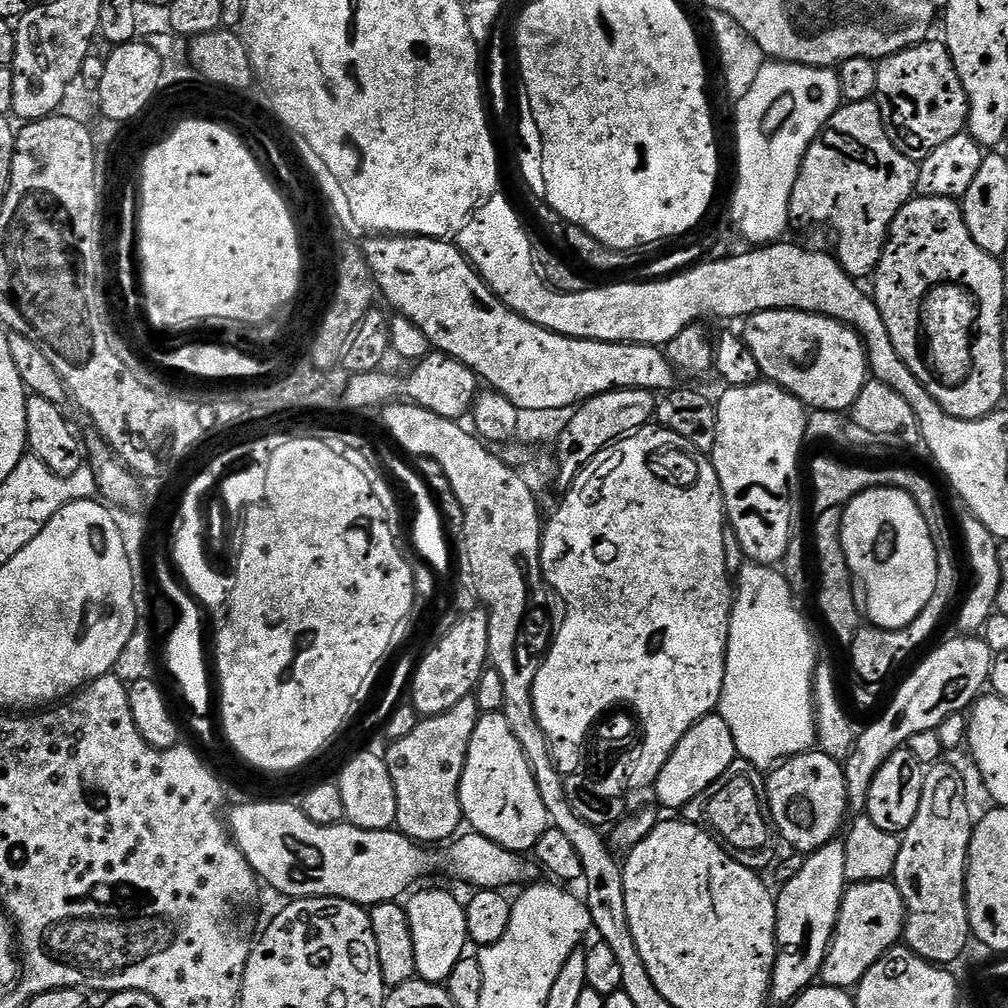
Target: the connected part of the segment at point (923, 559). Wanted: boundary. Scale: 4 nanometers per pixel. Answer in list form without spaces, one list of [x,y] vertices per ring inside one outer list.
[[[871,488],[844,505],[842,511],[842,546],[846,550],[846,562],[862,589],[862,604],[868,607],[868,616],[872,619],[869,621],[875,627],[886,630],[910,626],[910,622],[914,622],[914,618],[918,618],[922,610],[926,610],[926,602],[934,598],[940,573],[936,537],[930,526],[926,526],[926,518],[922,518],[918,502],[913,496],[906,494],[906,490]]]

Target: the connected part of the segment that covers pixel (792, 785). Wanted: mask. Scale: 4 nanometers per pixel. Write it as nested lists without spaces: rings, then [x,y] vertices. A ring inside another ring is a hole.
[[[819,750],[803,752],[775,765],[767,776],[772,823],[779,839],[784,839],[789,849],[811,854],[841,835],[848,816],[846,778],[841,761]]]

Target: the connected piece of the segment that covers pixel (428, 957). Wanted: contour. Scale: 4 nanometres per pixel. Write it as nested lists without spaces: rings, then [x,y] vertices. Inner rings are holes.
[[[428,888],[425,892],[411,893],[412,901],[406,907],[410,918],[410,935],[414,938],[414,966],[416,975],[431,984],[444,984],[450,978],[450,970],[466,955],[469,947],[468,927],[464,904],[456,901],[440,888]]]

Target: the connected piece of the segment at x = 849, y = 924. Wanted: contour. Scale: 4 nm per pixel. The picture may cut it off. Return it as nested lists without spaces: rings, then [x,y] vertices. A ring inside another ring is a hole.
[[[891,879],[849,883],[844,890],[836,929],[822,962],[819,979],[830,988],[855,989],[866,970],[885,959],[890,949],[901,943],[904,914],[904,899]]]

